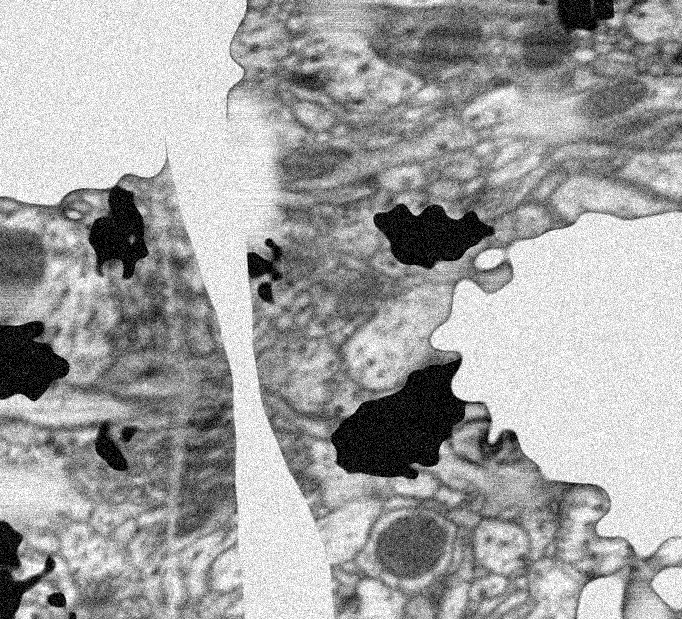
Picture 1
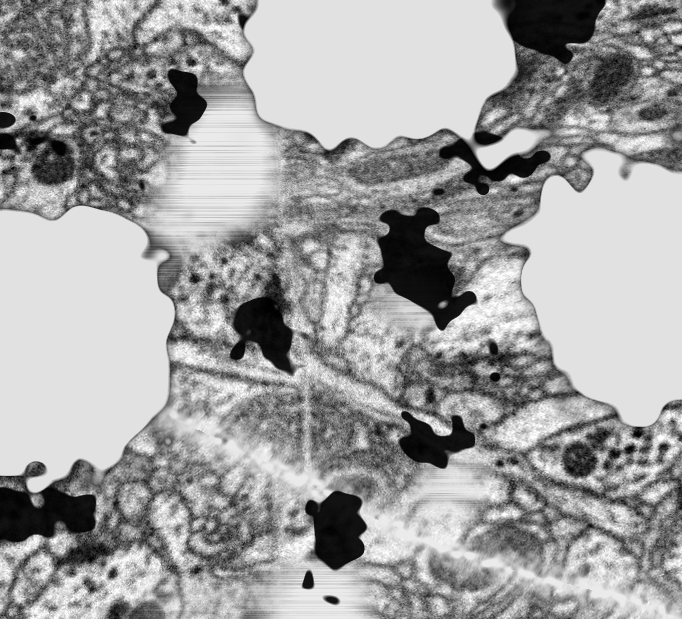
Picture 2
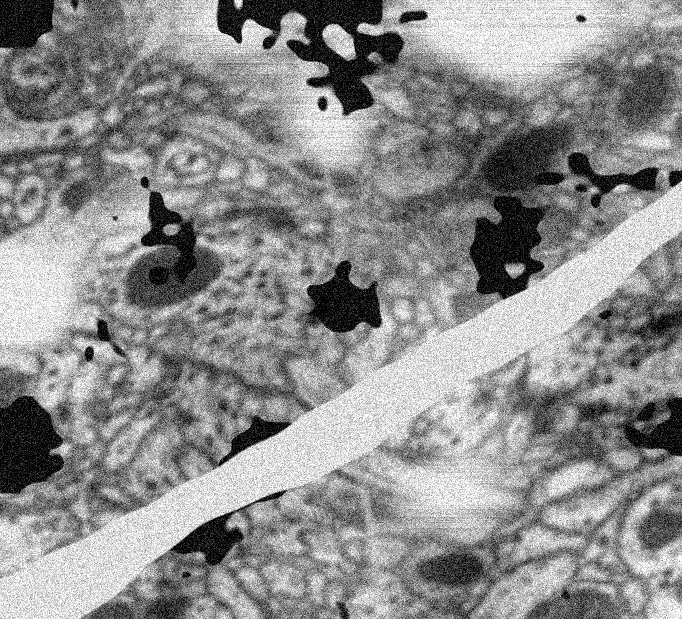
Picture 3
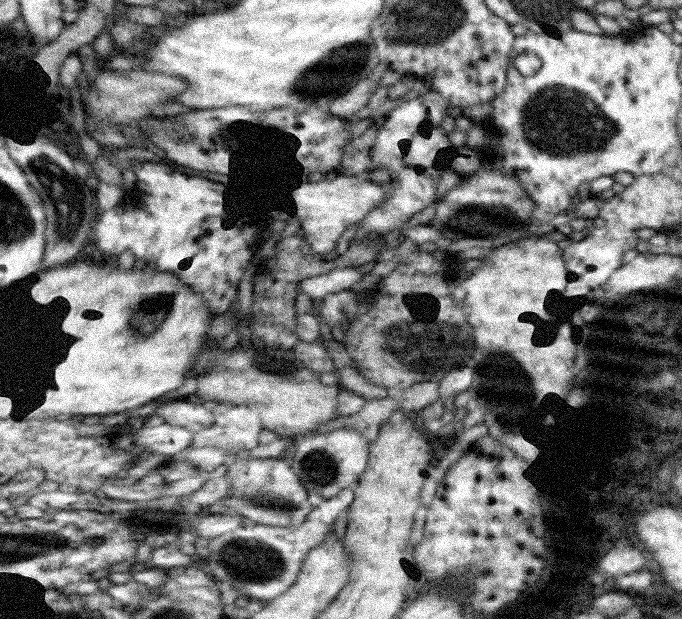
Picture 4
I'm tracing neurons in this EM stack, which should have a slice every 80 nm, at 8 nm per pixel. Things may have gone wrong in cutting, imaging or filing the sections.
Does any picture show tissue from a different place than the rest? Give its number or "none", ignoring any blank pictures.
4

